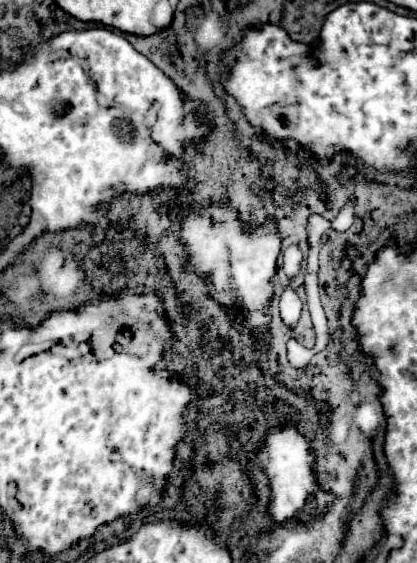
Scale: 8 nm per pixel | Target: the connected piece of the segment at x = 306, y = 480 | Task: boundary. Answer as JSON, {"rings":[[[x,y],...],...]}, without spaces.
{"rings":[[[290,426],[274,428],[260,452],[248,452],[248,460],[256,466],[260,466],[266,476],[272,480],[272,518],[274,522],[286,522],[298,514],[308,502],[308,498],[314,494],[318,500],[318,506],[326,510],[332,502],[332,496],[328,492],[322,492],[316,482],[316,462],[308,450],[306,438]]]}

